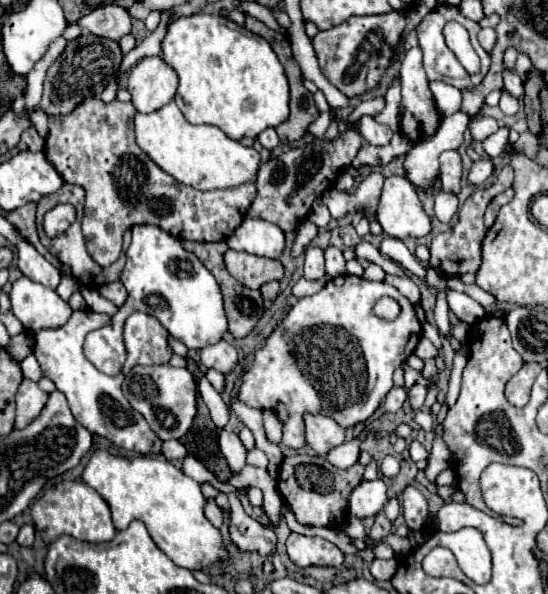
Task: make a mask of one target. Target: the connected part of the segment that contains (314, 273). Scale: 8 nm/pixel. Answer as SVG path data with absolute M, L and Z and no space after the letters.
M320 247L306 249L306 263L304 263L304 277L310 281L322 279L324 273L324 251Z

